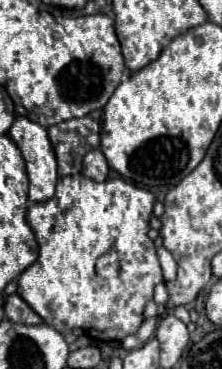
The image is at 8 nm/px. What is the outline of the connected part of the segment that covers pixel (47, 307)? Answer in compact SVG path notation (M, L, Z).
M85 175L61 177L57 193L43 203L33 203L27 209L27 223L31 225L39 243L37 261L19 277L17 293L31 305L31 309L51 327L61 333L75 327L83 329L93 341L117 339L137 333L143 323L143 309L153 299L153 287L163 281L155 245L149 239L149 219L153 215L155 195L137 187L122 177L108 178L103 183L91 181Z

